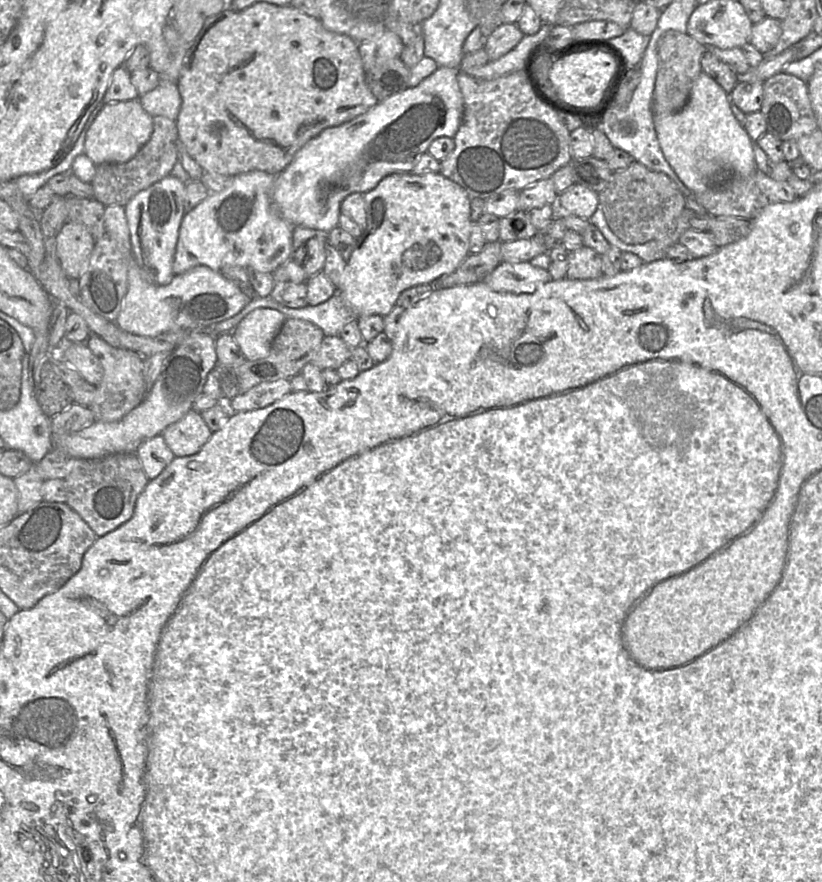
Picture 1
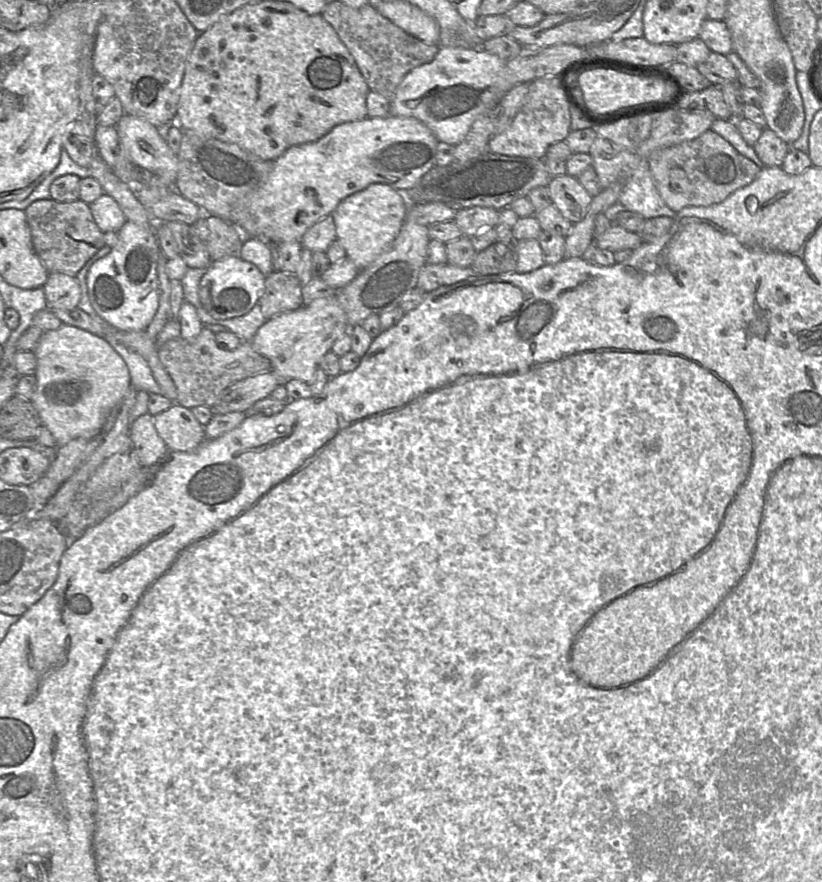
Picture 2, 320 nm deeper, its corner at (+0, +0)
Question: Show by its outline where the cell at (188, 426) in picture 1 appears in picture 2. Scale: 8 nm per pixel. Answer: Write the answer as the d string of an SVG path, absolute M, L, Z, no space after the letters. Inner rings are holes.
M178 403L153 417L155 428L169 451L190 451L206 439L204 426L191 409Z

